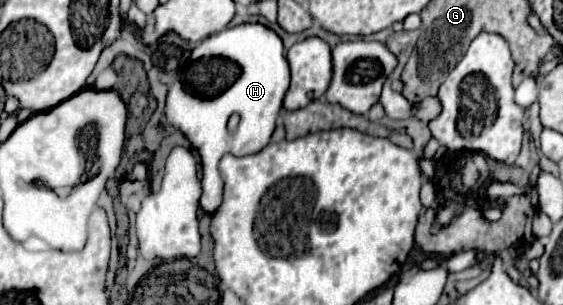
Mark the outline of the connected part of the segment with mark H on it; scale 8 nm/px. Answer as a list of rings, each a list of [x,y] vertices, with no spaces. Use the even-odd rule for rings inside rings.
[[[243,23],[243,25],[231,27],[231,29],[223,29],[221,33],[215,33],[213,37],[205,39],[199,47],[193,49],[189,73],[183,73],[183,77],[175,81],[171,91],[177,91],[177,93],[167,97],[165,119],[167,119],[169,125],[173,125],[181,133],[185,133],[189,137],[189,141],[193,143],[193,147],[201,155],[201,163],[203,163],[201,209],[207,215],[217,213],[217,209],[221,207],[221,197],[223,197],[223,185],[225,183],[223,183],[223,179],[219,175],[219,169],[217,169],[219,159],[225,153],[231,153],[235,157],[253,155],[253,153],[259,153],[269,143],[269,139],[273,135],[273,129],[275,129],[275,119],[281,111],[283,95],[287,93],[287,89],[289,89],[289,63],[285,59],[283,43],[277,37],[277,33],[273,33],[271,29],[267,29],[259,23]],[[195,79],[215,79],[215,81],[211,81],[209,87],[197,87]],[[231,113],[241,115],[241,123],[239,123],[235,135],[227,133],[227,119],[229,119]]]

